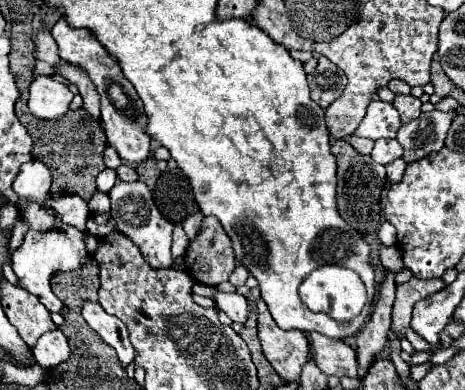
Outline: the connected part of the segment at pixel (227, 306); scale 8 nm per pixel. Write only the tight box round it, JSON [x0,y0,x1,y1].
[214,291,248,323]

